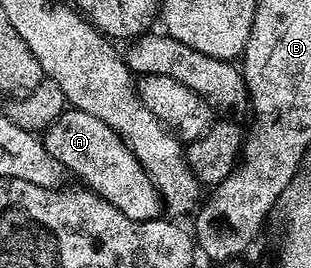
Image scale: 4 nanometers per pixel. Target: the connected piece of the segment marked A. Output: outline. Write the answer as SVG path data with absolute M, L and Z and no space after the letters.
M67 108L46 127L42 140L49 153L63 165L64 171L71 173L72 170L83 181L80 183L84 187L94 190L129 220L153 222L164 213L164 203L155 181L147 175L147 170L119 133L109 128L105 120L97 120L97 116L89 116L89 112Z

